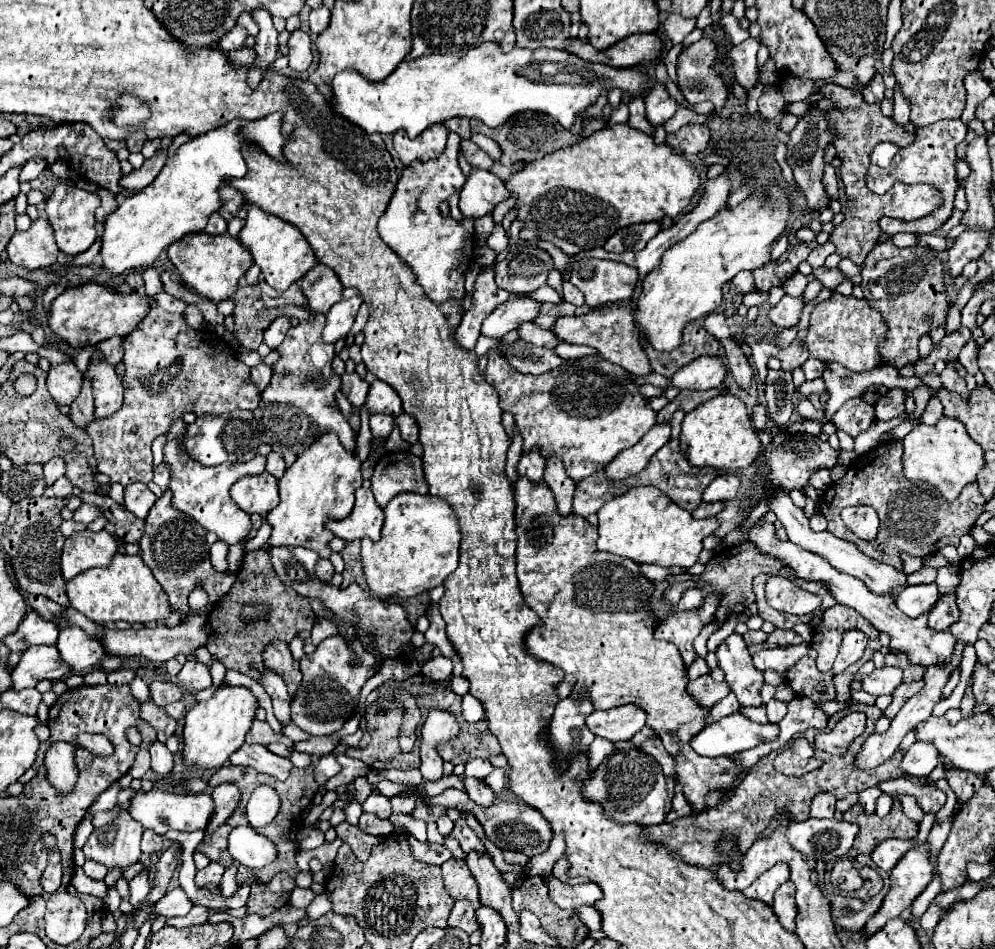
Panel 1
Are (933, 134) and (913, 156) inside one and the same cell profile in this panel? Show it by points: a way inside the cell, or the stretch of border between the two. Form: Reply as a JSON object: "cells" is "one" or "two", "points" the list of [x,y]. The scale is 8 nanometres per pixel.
{"cells":"one","points":[[918,150]]}

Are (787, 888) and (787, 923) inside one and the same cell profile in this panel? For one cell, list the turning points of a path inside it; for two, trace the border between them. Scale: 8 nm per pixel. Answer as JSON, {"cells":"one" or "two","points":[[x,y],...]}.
{"cells":"one","points":[[783,898]]}

